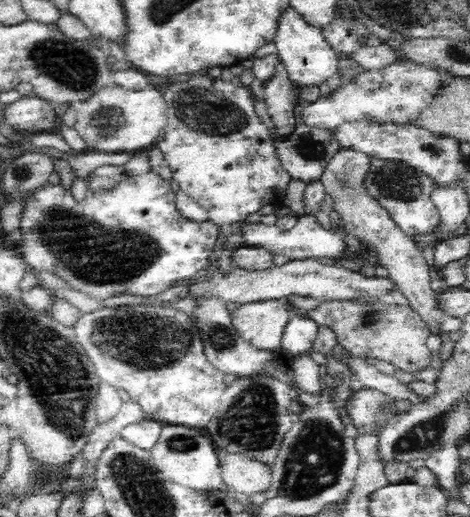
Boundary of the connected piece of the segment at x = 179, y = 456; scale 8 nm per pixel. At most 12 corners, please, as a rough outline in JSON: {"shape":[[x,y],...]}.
{"shape":[[165,424],[156,470],[196,492],[228,491],[202,430]]}

